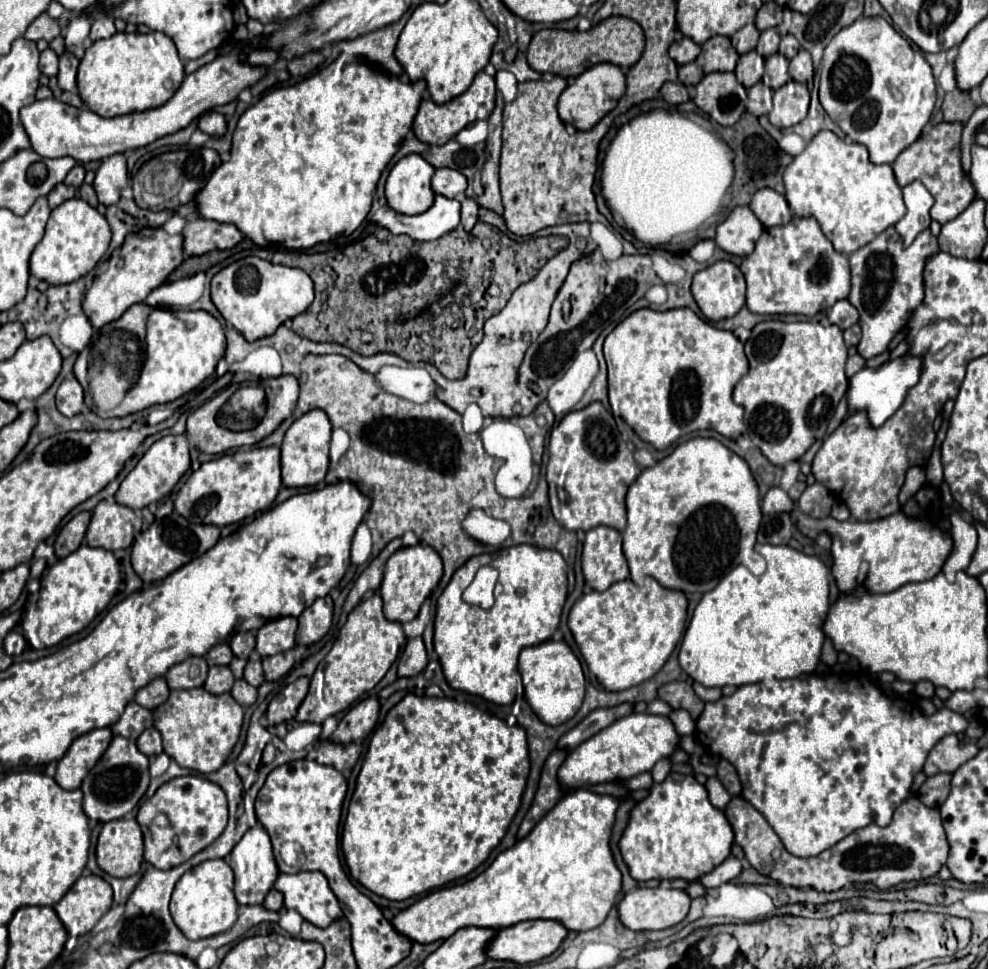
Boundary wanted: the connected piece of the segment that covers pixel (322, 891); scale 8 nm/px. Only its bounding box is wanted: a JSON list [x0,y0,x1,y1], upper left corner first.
[274,871,344,927]

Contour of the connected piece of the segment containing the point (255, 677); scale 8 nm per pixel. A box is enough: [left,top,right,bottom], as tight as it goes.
[244,659,264,687]

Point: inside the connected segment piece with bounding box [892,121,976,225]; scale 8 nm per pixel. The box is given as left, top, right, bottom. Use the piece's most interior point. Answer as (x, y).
(935, 158)

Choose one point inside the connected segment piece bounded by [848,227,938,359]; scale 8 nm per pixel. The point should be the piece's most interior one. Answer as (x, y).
(887, 284)

